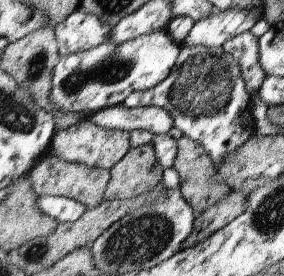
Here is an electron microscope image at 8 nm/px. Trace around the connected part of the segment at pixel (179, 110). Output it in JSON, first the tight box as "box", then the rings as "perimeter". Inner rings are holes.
{"box":[122,44,257,168],"perimeter":[[[181,44],[179,58],[169,76],[150,90],[129,94],[122,105],[131,109],[163,108],[172,117],[173,126],[201,145],[216,168],[257,134],[250,93],[241,75],[239,62],[222,47]]]}

